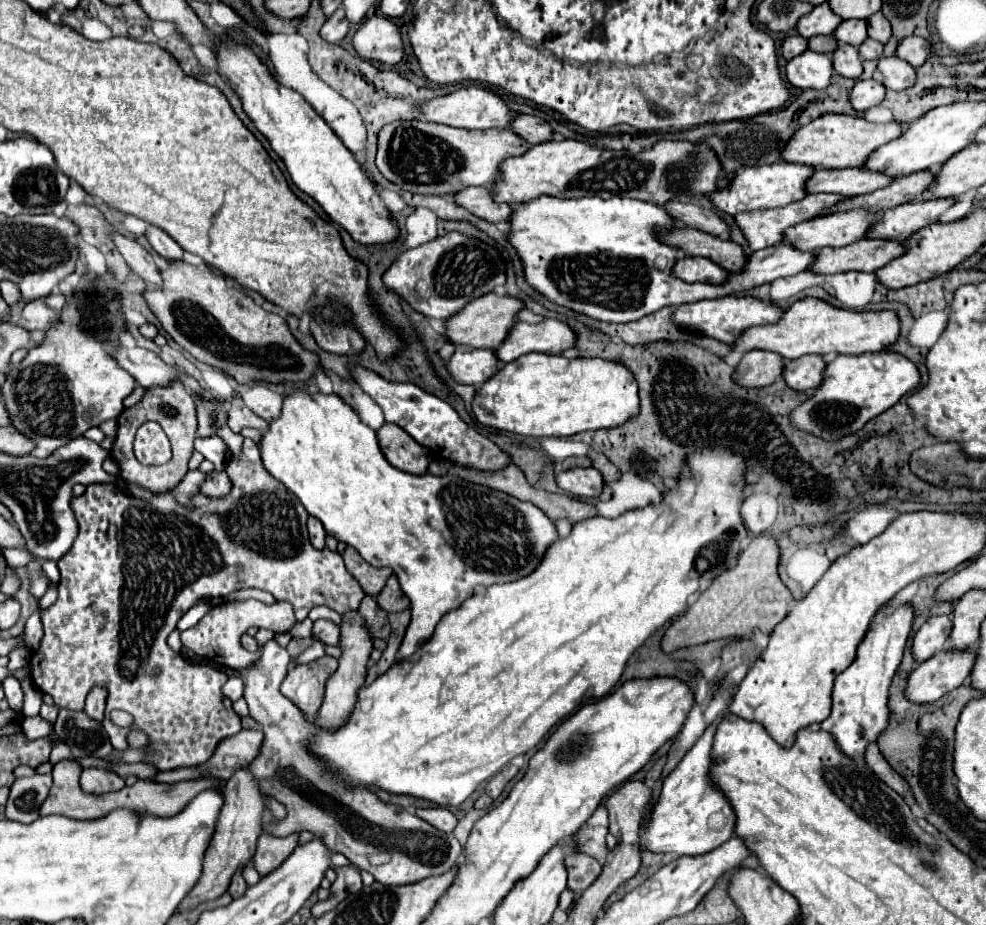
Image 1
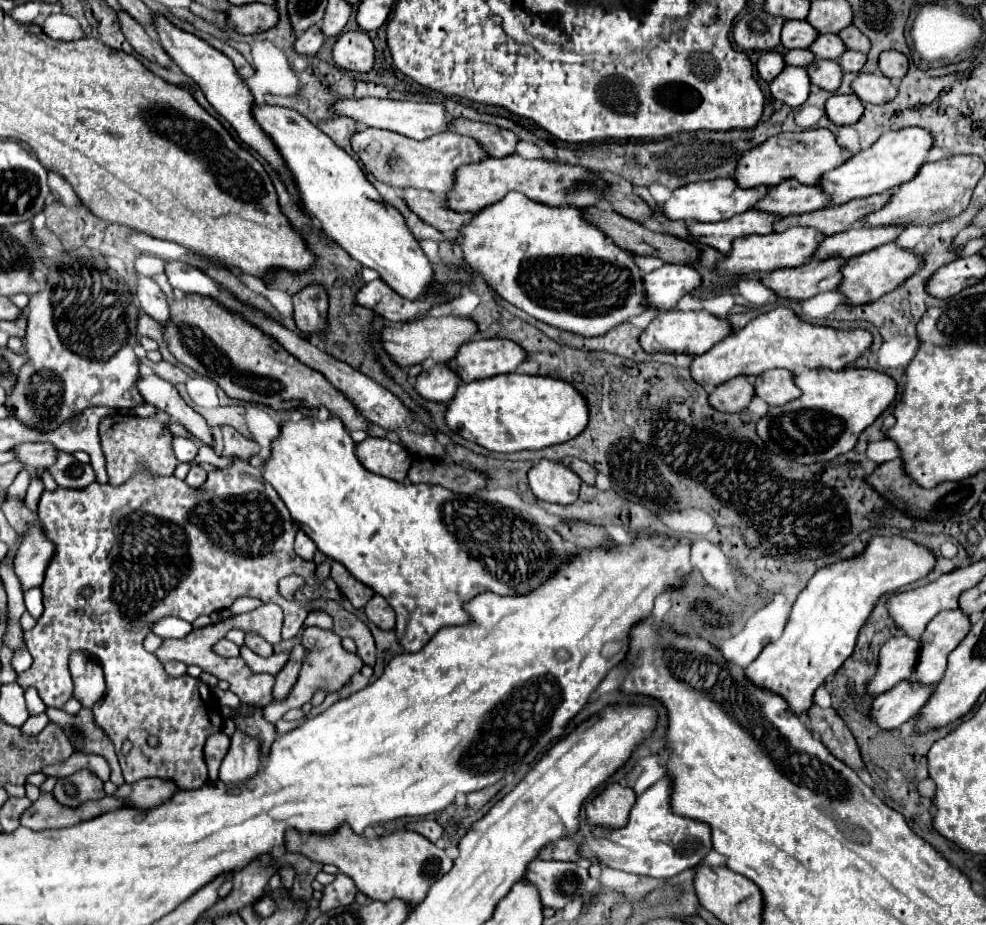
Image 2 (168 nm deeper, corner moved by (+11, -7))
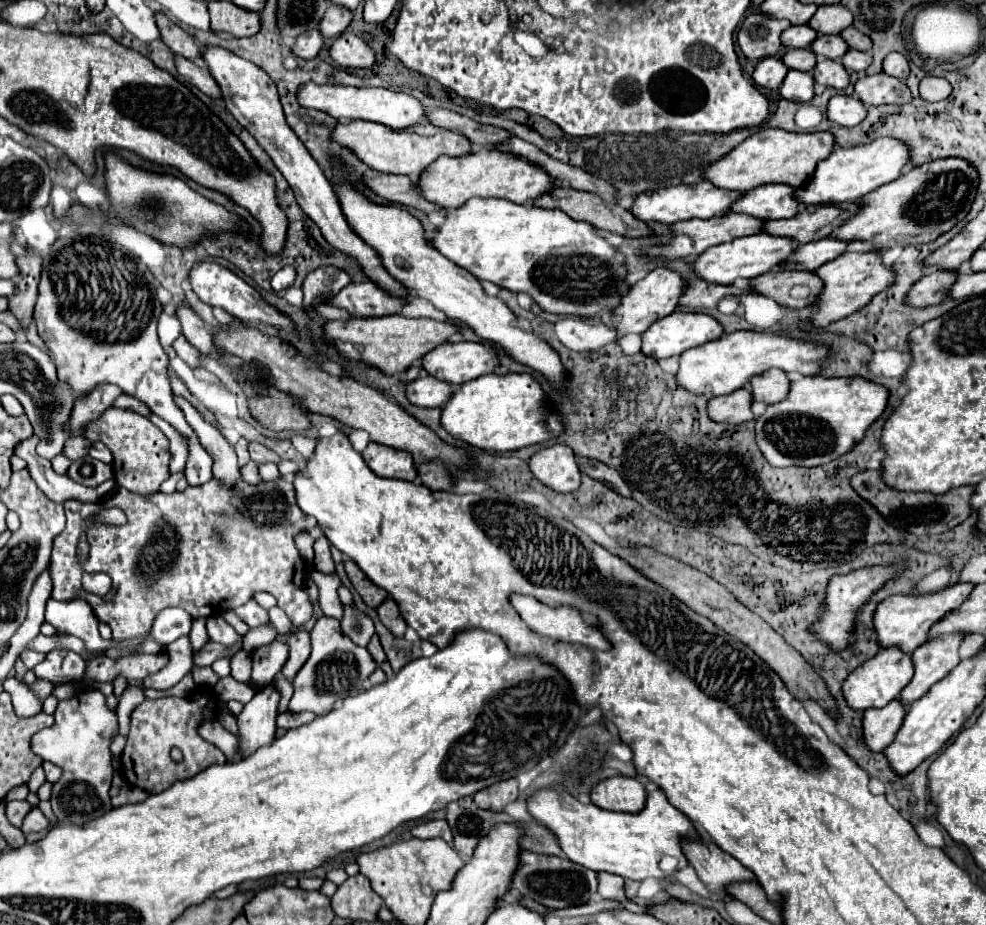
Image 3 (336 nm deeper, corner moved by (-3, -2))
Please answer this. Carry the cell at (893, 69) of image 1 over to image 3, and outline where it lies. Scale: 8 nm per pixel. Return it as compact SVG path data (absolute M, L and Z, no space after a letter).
M880 72L874 76L860 76L860 80L854 84L854 90L866 106L906 104L912 100L912 94L906 88L906 82L892 78L886 72Z

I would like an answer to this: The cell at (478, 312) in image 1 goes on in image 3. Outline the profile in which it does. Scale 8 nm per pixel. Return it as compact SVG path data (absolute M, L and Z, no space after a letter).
M382 316L382 318L354 318L350 322L332 320L324 326L326 338L334 342L334 346L348 358L364 360L368 364L378 366L386 374L400 374L406 372L412 362L422 360L430 350L444 344L460 332L460 328L452 322L440 322L432 318L404 318L396 316Z

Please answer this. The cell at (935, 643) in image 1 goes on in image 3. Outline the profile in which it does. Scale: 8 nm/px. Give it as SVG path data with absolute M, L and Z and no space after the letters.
M896 646L884 648L874 658L864 662L858 670L854 670L846 678L846 682L844 682L844 696L846 696L848 704L854 710L866 710L866 708L872 708L872 706L882 708L890 700L898 698L898 694L902 692L902 686L906 686L906 682L910 682L912 674L914 674L914 664L912 664L912 656L910 654L904 654Z

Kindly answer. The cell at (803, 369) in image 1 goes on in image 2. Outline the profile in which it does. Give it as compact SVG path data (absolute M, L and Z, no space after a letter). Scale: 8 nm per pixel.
M784 369L764 371L754 379L754 395L764 399L768 405L784 405L800 395L800 389L794 385L792 373Z

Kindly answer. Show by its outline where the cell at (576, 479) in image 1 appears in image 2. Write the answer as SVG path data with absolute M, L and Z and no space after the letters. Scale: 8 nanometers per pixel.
M540 459L528 471L528 483L532 493L540 501L568 505L578 499L578 489L582 481L576 473L572 473L562 463Z

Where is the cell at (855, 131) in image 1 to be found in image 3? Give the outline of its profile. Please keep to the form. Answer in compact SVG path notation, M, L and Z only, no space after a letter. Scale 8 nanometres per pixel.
M764 128L758 134L750 136L738 150L732 150L726 154L726 158L720 158L710 170L706 170L706 178L714 182L714 186L736 190L736 192L748 192L756 186L770 184L770 182L782 182L790 184L794 188L804 186L814 174L814 166L820 160L826 160L830 152L834 150L834 134L830 132L786 132L786 130L774 130Z

